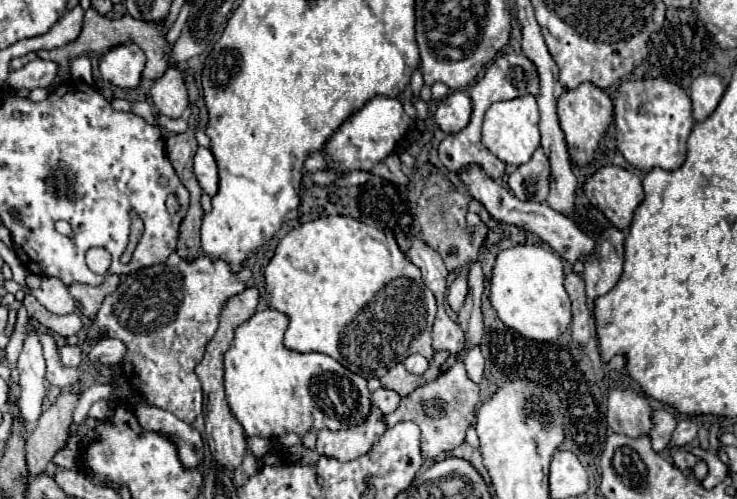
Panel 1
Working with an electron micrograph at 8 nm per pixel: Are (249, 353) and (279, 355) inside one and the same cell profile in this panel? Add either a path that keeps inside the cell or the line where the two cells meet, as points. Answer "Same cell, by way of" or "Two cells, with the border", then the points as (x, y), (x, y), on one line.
Same cell, by way of (264, 354)

